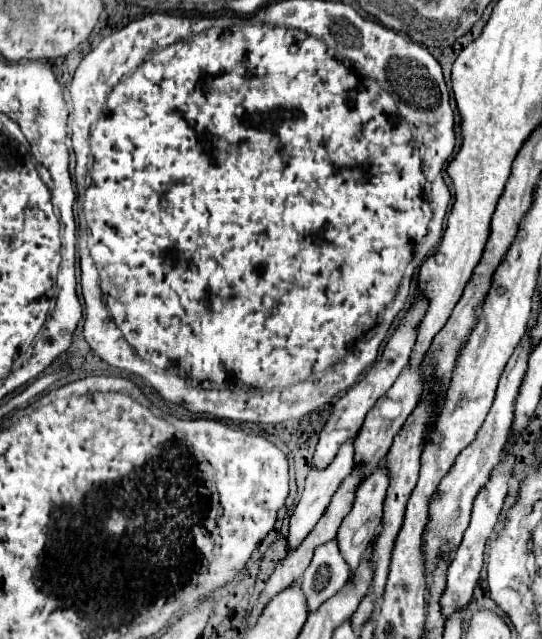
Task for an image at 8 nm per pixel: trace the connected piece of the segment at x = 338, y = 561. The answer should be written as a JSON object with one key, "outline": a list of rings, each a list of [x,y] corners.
{"outline":[[[337,538],[321,544],[301,578],[309,610],[317,610],[325,600],[335,596],[347,578],[349,566],[345,566],[345,558],[337,550]]]}

